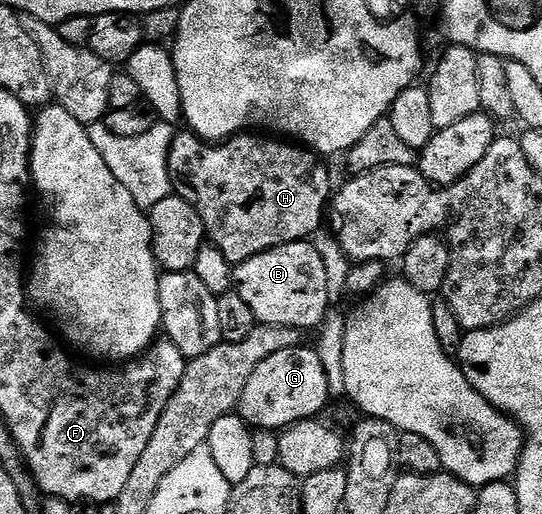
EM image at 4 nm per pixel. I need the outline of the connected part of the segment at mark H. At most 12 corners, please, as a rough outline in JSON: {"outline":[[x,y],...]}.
{"outline":[[256,132],[173,137],[175,197],[228,262],[311,239],[321,155]]}

